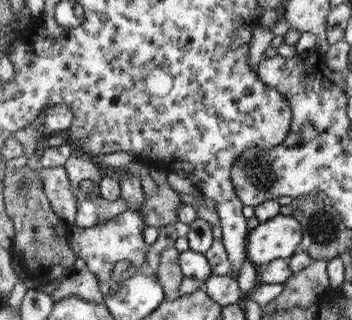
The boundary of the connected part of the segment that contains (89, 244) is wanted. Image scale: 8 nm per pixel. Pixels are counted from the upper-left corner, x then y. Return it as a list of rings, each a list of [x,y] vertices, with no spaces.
[[[129,209],[117,218],[97,224],[96,227],[83,228],[78,224],[72,225],[70,246],[81,259],[86,261],[87,268],[99,280],[103,278],[101,282],[111,282],[113,270],[119,262],[129,260],[138,268],[147,262],[150,244],[146,241],[145,231],[148,226],[148,221],[141,212]]]

